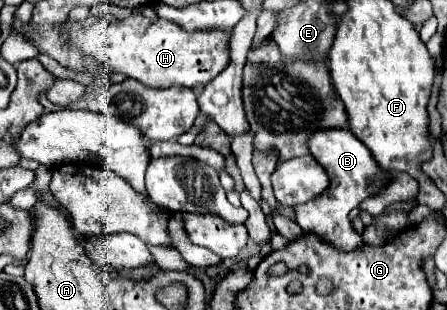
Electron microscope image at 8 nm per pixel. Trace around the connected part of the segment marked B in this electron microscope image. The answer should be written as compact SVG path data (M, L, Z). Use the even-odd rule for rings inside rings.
M349 129L315 131L307 139L307 149L319 163L323 163L325 171L329 173L331 185L319 199L313 199L305 205L293 205L295 221L301 225L301 229L305 233L315 233L319 239L331 243L339 251L357 249L363 244L363 239L354 230L349 213L351 209L359 207L361 201L369 199L371 195L375 195L383 189L383 181L381 181L383 169L375 163L375 159L367 151L367 147L363 147L363 143L359 143L359 139L355 139L355 135L351 135ZM367 179L375 181L373 187L367 187Z

